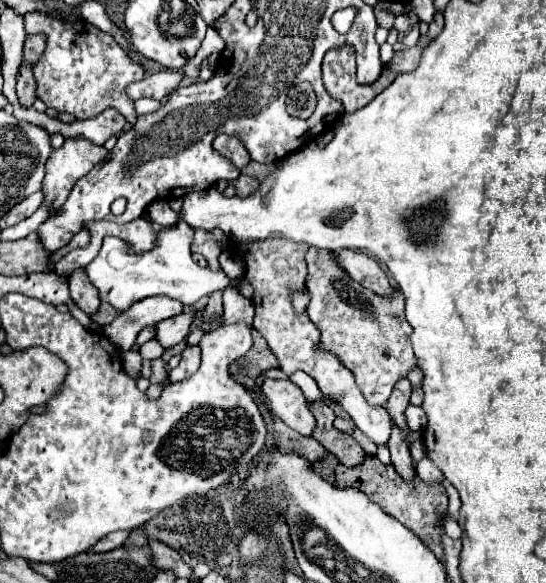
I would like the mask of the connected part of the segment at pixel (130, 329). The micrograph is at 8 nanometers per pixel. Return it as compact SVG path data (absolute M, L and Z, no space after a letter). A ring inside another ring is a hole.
M151 296L147 300L141 300L139 304L133 304L127 312L119 314L111 324L105 326L103 334L121 352L127 352L143 328L153 326L159 320L173 318L181 312L183 304L179 304L177 300L167 300L167 296Z

